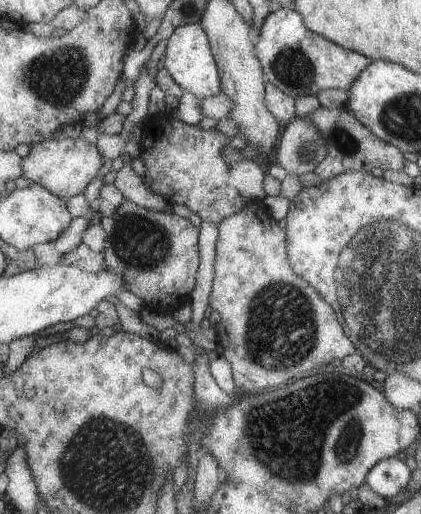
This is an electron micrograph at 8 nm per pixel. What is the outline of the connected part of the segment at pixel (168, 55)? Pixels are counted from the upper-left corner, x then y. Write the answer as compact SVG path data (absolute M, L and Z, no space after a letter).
M201 23L180 25L172 33L165 50L164 65L185 91L194 93L200 99L216 96L223 92L220 67L214 56L209 34Z

